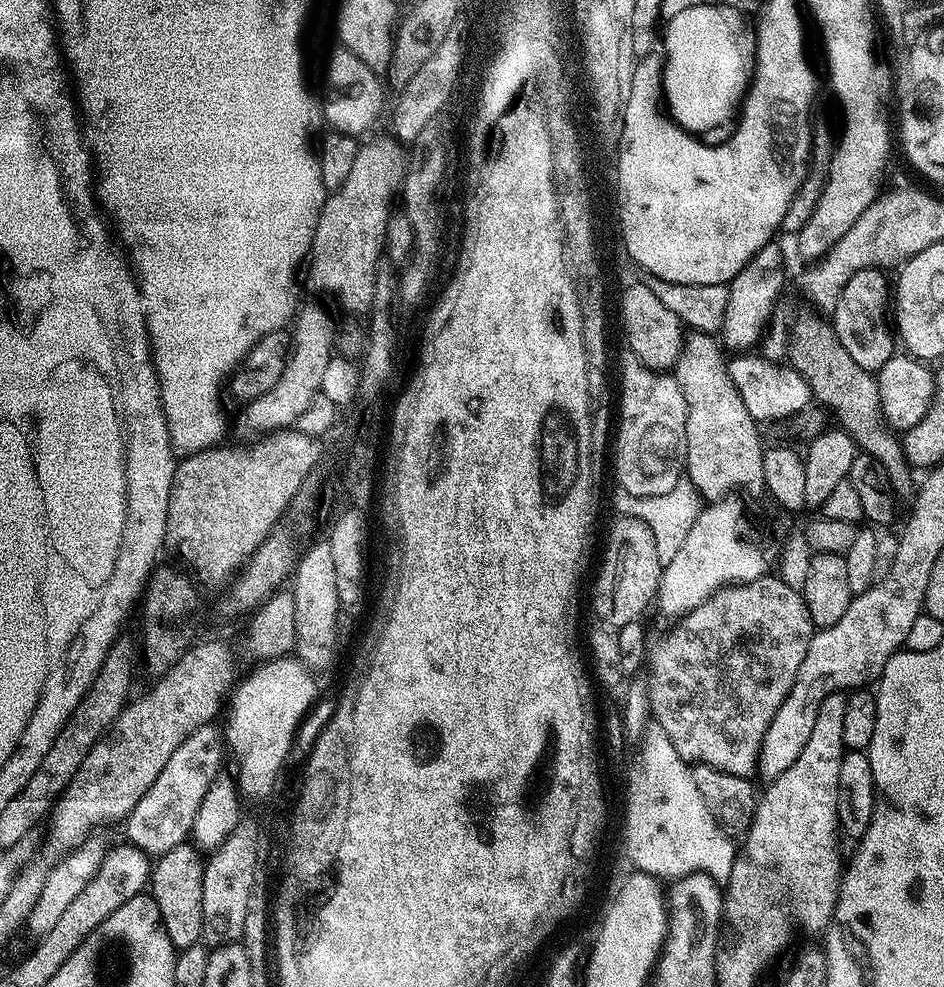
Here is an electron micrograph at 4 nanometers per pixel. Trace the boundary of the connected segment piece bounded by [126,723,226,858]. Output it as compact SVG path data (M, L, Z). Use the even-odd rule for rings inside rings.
M215 723L194 730L194 734L190 734L190 738L186 738L186 742L182 742L182 746L174 750L174 754L170 754L166 766L162 766L162 774L154 778L154 786L150 786L146 794L142 794L142 802L138 802L138 806L134 806L134 810L126 818L127 843L149 858L162 857L170 850L174 850L174 846L185 843L194 826L194 814L198 814L198 806L202 806L202 798L206 798L206 790L210 790L210 786L221 775L220 759L223 756L225 759L226 748L222 741L221 729Z

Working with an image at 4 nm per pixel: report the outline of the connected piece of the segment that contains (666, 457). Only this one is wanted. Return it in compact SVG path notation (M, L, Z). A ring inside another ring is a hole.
M631 362L624 368L624 381L620 384L620 425L614 428L614 438L616 434L616 480L624 487L623 491L630 496L640 496L642 499L654 498L674 490L678 482L685 475L688 455L686 454L686 398L680 389L680 383L676 381L675 375L659 374L650 368L644 367L639 362Z

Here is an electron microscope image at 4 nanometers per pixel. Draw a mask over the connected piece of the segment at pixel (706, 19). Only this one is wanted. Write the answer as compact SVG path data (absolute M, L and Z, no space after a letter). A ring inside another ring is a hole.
M699 2L667 21L662 36L665 50L664 87L662 94L669 117L680 128L696 136L705 135L724 125L737 111L738 103L747 91L755 73L756 36L750 24L736 10L728 6L714 6Z

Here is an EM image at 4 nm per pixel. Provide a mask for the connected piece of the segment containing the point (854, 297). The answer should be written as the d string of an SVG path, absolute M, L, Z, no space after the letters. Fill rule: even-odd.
M878 268L858 270L846 282L846 290L836 303L836 309L830 313L830 323L835 328L842 346L846 346L846 354L862 366L862 370L873 374L889 364L893 355L894 328L890 323L890 282L884 278L885 273Z

